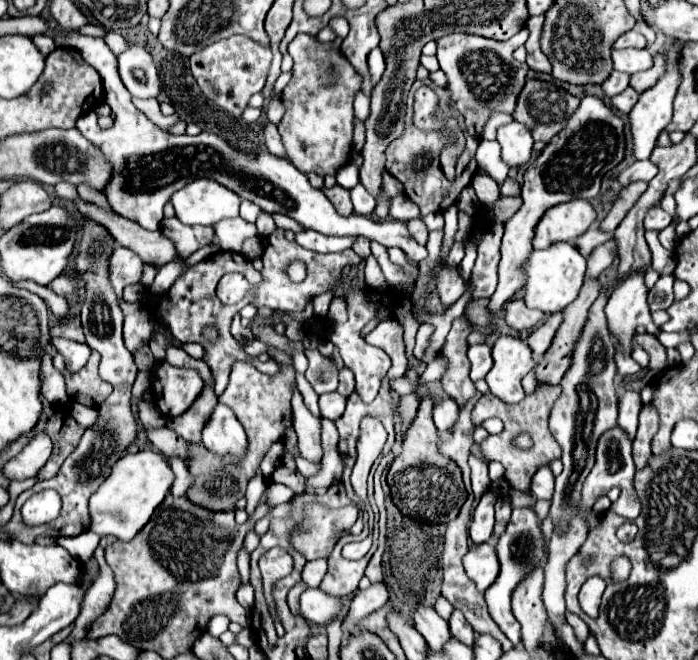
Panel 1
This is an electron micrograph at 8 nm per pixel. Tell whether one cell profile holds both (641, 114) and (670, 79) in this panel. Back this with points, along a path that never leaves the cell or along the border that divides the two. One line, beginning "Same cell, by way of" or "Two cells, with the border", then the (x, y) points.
Same cell, by way of (659, 100)

